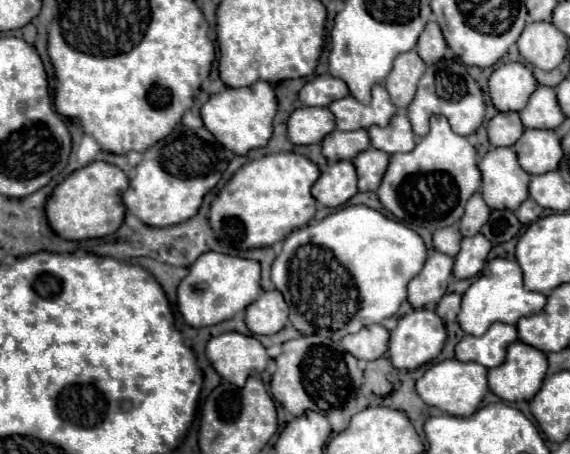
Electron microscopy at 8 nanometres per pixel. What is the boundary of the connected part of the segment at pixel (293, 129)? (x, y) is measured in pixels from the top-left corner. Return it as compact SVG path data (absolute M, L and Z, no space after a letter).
M298 108L288 118L288 138L292 144L318 144L334 130L334 116L328 108Z

